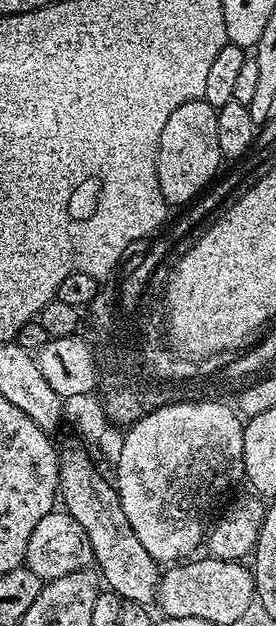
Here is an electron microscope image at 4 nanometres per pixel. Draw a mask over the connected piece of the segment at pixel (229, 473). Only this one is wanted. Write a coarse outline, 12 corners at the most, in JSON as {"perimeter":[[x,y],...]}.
{"perimeter":[[192,400],[127,427],[114,485],[158,563],[245,481],[244,422]]}

